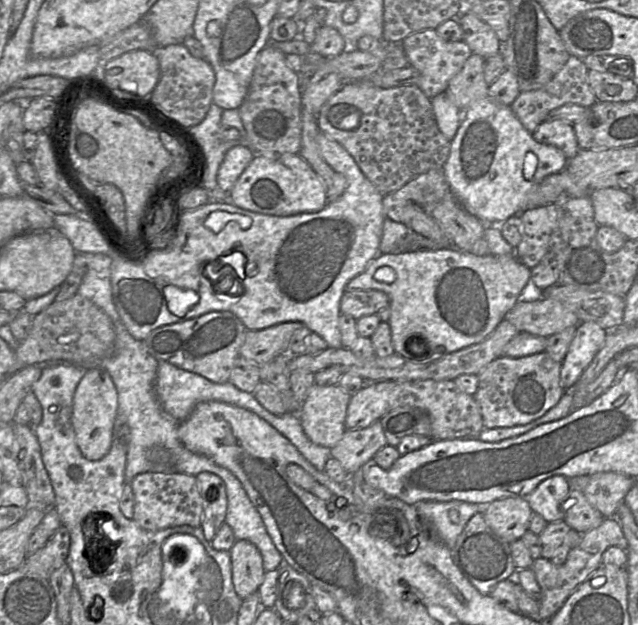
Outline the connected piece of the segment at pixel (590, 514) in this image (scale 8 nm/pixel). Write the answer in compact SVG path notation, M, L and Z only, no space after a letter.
M569 490L561 509L564 512L563 521L580 534L598 527L604 520L604 516L578 490Z

